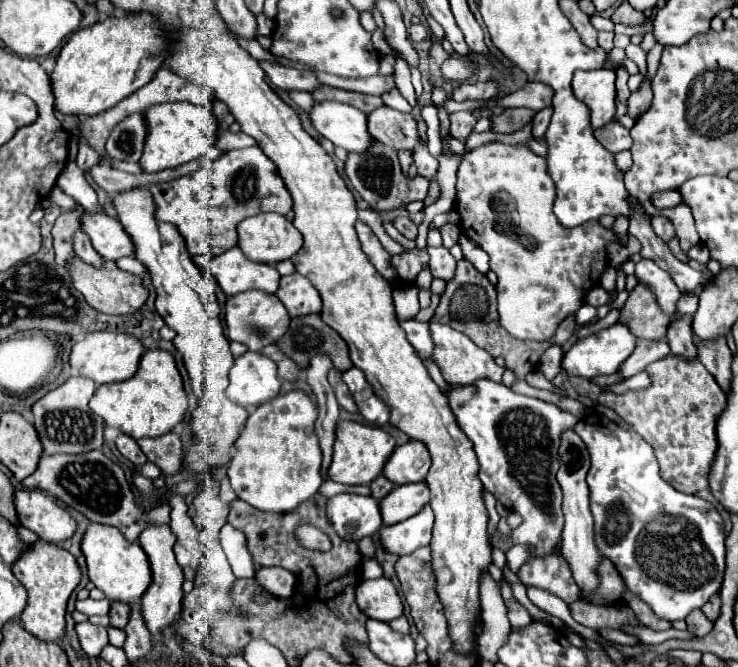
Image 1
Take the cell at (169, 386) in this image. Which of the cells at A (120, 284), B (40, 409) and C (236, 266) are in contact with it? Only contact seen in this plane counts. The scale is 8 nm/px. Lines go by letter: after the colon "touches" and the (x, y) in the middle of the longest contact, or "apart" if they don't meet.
A: apart
B: touches (89, 405)
C: apart

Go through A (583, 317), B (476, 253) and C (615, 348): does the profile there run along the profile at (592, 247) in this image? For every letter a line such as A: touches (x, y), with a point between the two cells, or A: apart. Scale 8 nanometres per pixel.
A: touches (579, 307)
B: touches (479, 246)
C: apart

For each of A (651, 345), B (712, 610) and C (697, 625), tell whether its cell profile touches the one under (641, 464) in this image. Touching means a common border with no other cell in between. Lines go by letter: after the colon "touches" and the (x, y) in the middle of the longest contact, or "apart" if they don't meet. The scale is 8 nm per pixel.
A: apart
B: touches (707, 599)
C: touches (691, 611)

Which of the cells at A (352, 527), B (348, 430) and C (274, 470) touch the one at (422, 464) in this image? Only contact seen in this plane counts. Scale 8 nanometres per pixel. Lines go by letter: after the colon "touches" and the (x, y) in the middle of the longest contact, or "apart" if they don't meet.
A: apart
B: touches (386, 460)
C: apart

